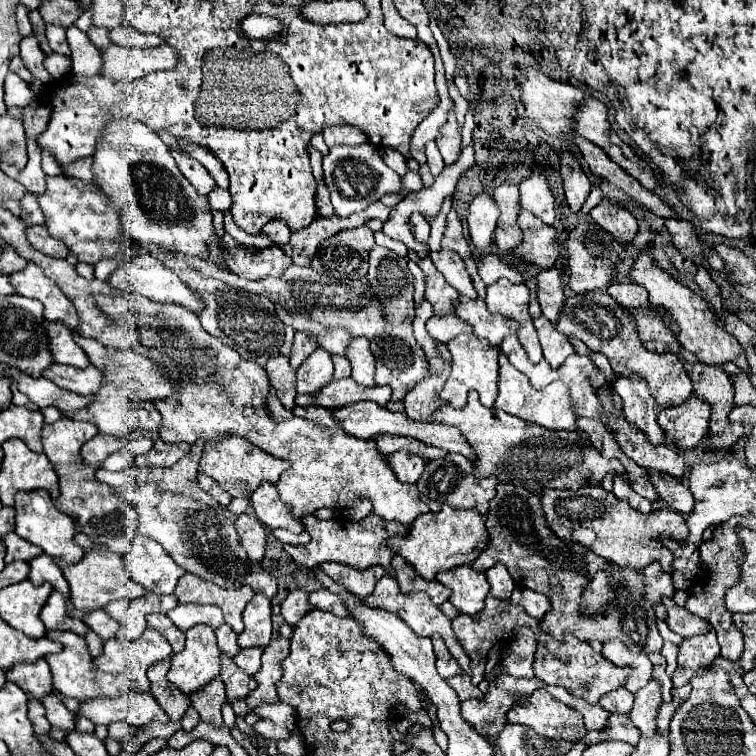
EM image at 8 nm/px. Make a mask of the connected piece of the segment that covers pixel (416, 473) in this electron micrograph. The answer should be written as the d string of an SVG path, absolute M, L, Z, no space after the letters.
M401 450L401 452L393 452L389 456L389 464L393 466L393 470L401 482L415 484L427 466L427 460L419 458L417 454L409 454L409 452Z

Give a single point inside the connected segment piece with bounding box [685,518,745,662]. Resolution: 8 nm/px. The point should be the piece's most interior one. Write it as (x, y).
(723, 557)

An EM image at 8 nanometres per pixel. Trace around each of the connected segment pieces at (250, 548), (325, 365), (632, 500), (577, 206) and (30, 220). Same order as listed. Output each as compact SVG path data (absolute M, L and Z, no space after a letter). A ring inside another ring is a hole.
M241 514L235 520L241 544L245 546L251 560L261 560L265 556L265 544L267 544L267 532L263 524L253 514Z
M317 346L317 350L297 370L297 392L315 394L321 386L329 384L331 378L333 378L331 354L325 348Z
M615 476L615 482L613 482L613 494L615 494L619 500L627 500L633 508L639 508L641 500L643 500L629 484L625 484L625 482L621 480L621 476Z
M561 150L559 160L561 160L561 176L563 176L567 204L573 212L579 212L589 196L591 182L587 178L587 174L581 170L577 156L571 150Z
M25 194L25 198L21 200L21 220L27 222L27 226L37 226L37 224L45 224L45 214L39 208L37 196L33 194Z

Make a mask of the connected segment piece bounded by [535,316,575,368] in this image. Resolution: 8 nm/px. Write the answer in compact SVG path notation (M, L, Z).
M545 316L535 318L535 328L539 332L539 340L543 346L545 360L551 364L551 368L559 368L561 362L565 362L565 358L575 352L571 342Z

